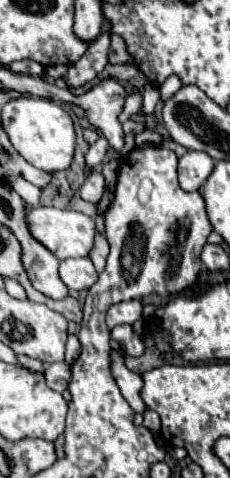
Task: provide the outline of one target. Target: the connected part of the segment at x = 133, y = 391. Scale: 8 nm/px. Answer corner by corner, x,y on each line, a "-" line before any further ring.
111,352
111,370
113,370
113,376
115,376
115,382
123,394
123,398
129,402
129,406
135,410
135,412
145,412
145,402
141,400
141,376
127,370
125,364
123,364
123,356
117,354
117,352

